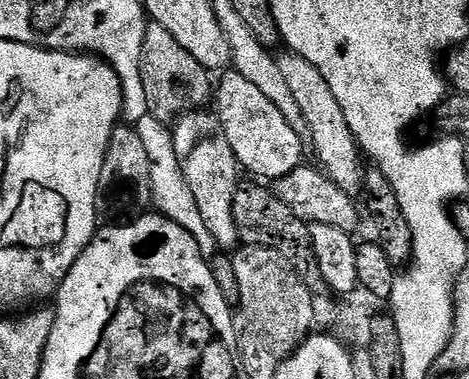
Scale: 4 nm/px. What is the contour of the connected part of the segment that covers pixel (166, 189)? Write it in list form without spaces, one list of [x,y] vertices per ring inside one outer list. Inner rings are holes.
[[[148,115],[139,120],[136,125],[141,140],[144,142],[144,150],[148,154],[148,178],[150,179],[149,199],[154,200],[153,211],[160,216],[167,216],[176,226],[184,226],[192,238],[200,246],[202,255],[213,258],[220,252],[216,238],[208,234],[208,226],[204,226],[204,218],[200,215],[200,209],[196,206],[196,198],[188,186],[188,178],[184,178],[184,170],[180,170],[180,162],[176,158],[174,149],[174,134],[164,121]]]

